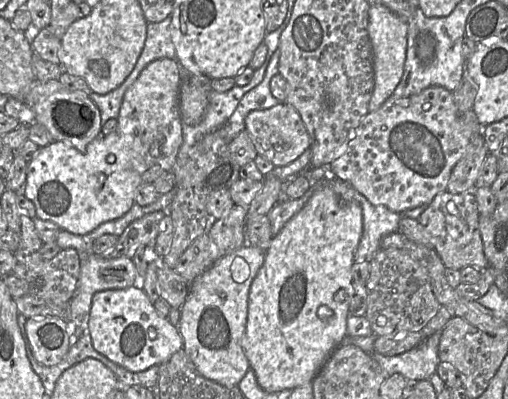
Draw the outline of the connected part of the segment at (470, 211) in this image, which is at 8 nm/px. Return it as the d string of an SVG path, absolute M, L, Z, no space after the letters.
M448 191L440 192L431 203L425 206L417 220L429 234L431 246L445 268L460 271L467 266L473 266L483 271L489 266L483 250L478 205L473 192L458 194Z

